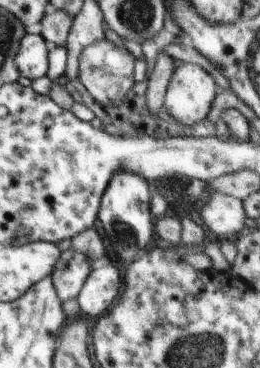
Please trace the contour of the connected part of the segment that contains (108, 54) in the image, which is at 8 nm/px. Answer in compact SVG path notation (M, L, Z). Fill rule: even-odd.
M107 39L90 44L80 54L78 80L94 101L102 105L118 105L135 84L135 60L126 48L119 48Z

